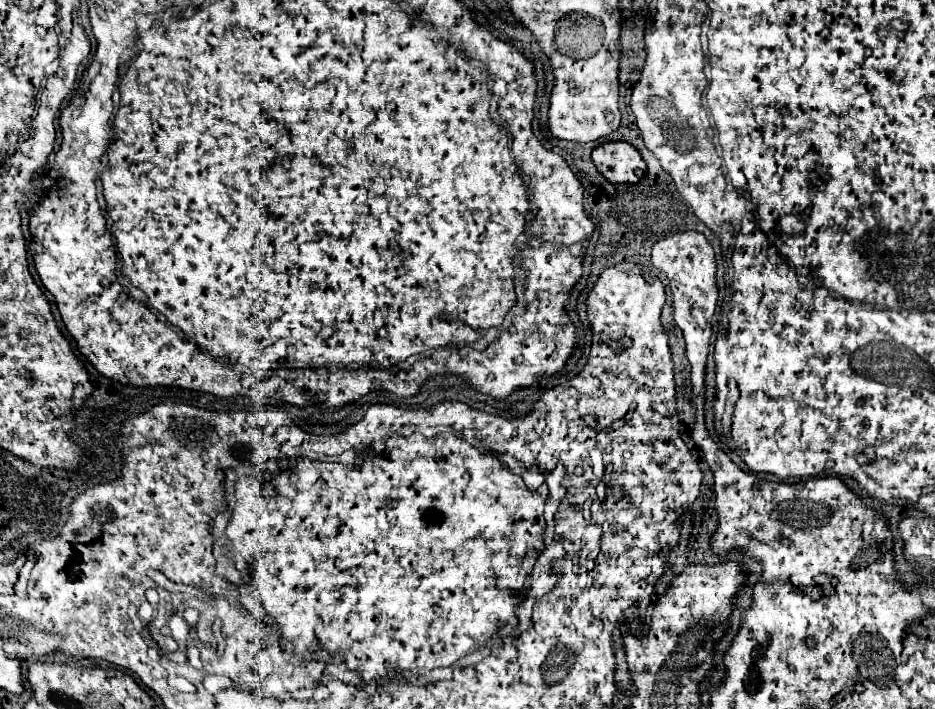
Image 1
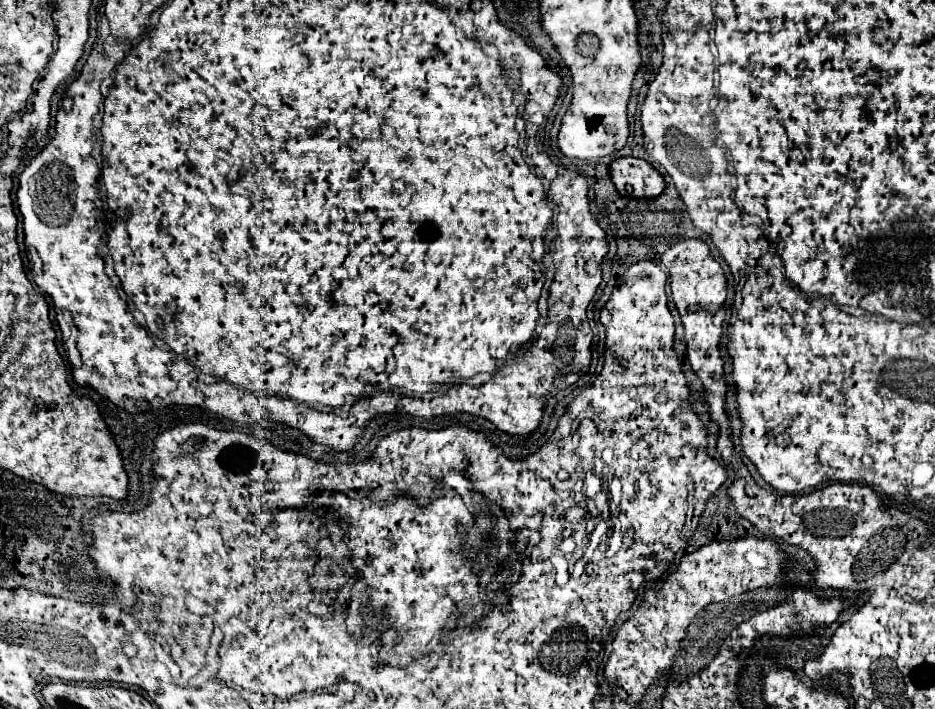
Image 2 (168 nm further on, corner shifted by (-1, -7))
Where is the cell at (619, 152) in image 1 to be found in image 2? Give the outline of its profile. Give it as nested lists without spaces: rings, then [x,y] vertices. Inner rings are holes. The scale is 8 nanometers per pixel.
[[[623,157],[611,163],[611,179],[625,197],[659,197],[665,191],[665,179],[661,173],[643,159]]]

